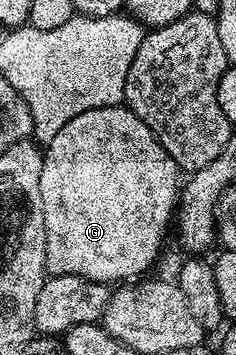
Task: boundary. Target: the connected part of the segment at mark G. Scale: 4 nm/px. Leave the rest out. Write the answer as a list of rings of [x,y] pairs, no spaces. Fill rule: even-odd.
[[[127,106],[99,107],[90,109],[86,113],[78,113],[43,148],[44,160],[42,161],[42,213],[46,221],[46,271],[49,276],[55,275],[79,275],[86,280],[92,280],[107,285],[116,285],[121,281],[132,281],[137,278],[139,271],[144,271],[156,259],[160,251],[160,245],[164,241],[164,233],[173,220],[174,212],[178,207],[178,183],[176,187],[176,175],[178,168],[176,162],[162,149],[162,145],[154,137],[154,133],[140,120]]]

